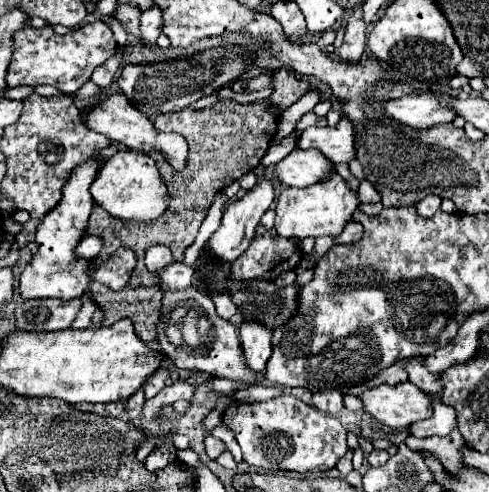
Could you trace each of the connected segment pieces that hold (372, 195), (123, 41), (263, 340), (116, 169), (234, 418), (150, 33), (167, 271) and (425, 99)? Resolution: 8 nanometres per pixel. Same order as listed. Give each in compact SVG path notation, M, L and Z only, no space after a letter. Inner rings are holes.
M362 180L360 182L360 188L358 188L358 194L360 194L360 202L362 204L370 204L370 202L380 202L380 196L376 192L376 188L368 182L368 180Z
M105 16L101 20L112 28L112 32L114 36L116 36L118 46L120 46L120 48L124 48L124 46L128 44L128 32L120 26L120 22L118 22L118 20L114 20L114 16Z
M244 320L240 326L240 338L248 366L256 372L264 372L272 354L272 330L262 328L262 324L254 324L252 320Z
M120 150L108 158L102 164L90 192L98 206L102 206L110 216L122 220L152 222L170 206L170 194L166 182L160 178L156 162L148 154L134 150Z
M280 396L264 402L230 402L224 410L222 422L234 432L244 462L260 468L262 472L298 472L320 474L336 466L336 462L348 452L346 428L340 420L318 412L304 404L296 396Z
M150 8L146 12L142 12L142 18L140 18L140 38L146 42L146 44L156 44L156 38L160 36L162 32L162 12L160 8Z
M172 262L164 270L160 270L160 286L164 292L184 290L192 284L194 268L184 262Z
M436 92L410 94L398 100L390 100L382 104L382 110L390 118L400 120L410 128L430 128L430 126L452 122L456 118L454 108L440 104L440 98Z

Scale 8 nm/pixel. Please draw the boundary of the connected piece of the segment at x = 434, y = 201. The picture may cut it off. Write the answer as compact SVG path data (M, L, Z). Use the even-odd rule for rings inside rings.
M426 196L424 200L420 200L418 204L416 204L416 210L418 210L418 214L422 216L422 218L432 218L434 216L434 212L440 208L440 198L438 196Z

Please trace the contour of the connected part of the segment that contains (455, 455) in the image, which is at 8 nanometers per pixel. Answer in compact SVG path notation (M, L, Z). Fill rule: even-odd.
M458 428L450 432L450 436L430 436L430 438L408 438L408 446L416 452L430 452L446 464L446 470L458 472L458 468L466 468L468 464L464 462L464 448L468 446L466 440L462 440L462 434Z

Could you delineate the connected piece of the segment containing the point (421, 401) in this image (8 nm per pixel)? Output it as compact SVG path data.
M414 384L376 386L360 394L364 412L388 428L408 428L410 424L432 416L430 398Z

